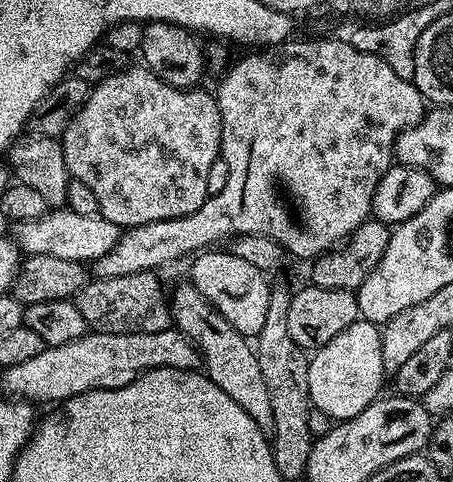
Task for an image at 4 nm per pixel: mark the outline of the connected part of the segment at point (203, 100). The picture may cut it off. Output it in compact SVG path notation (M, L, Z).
M143 65L128 67L125 71L116 71L113 75L106 76L97 87L95 84L89 90L86 101L80 107L80 110L64 126L60 148L64 150L64 160L69 176L78 181L83 181L94 192L94 197L98 197L98 212L105 219L108 219L114 225L118 225L121 229L146 225L150 221L177 219L183 215L194 213L208 198L206 177L210 173L210 165L214 165L214 161L220 158L220 110L216 104L215 94L211 90L200 90L166 85L166 81L159 79L151 69Z

